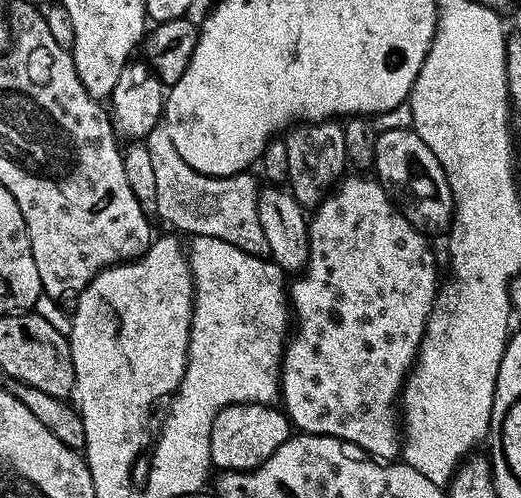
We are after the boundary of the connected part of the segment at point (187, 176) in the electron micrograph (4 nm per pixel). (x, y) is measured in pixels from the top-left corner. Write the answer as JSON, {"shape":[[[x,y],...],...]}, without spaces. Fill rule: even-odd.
{"shape":[[[165,124],[152,128],[144,143],[152,156],[153,173],[156,175],[158,218],[162,217],[168,225],[175,226],[175,231],[187,230],[190,236],[216,236],[228,240],[228,244],[236,244],[249,254],[269,255],[258,211],[260,183],[253,178],[253,173],[217,178],[198,172],[192,164],[188,164],[188,160],[184,160],[184,156],[180,156]]]}

